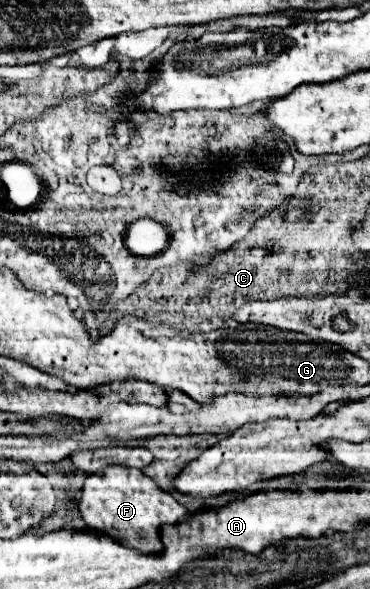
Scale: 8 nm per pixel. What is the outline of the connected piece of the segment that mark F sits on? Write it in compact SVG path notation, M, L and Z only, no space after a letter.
M114 465L104 475L86 475L84 487L80 489L78 509L86 525L94 531L106 531L110 535L128 541L130 547L136 547L144 553L160 551L160 527L164 523L178 523L188 517L184 505L180 505L170 491L164 491L156 481L144 475L140 469Z

